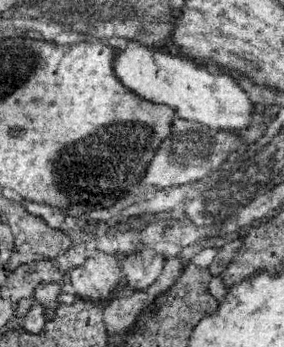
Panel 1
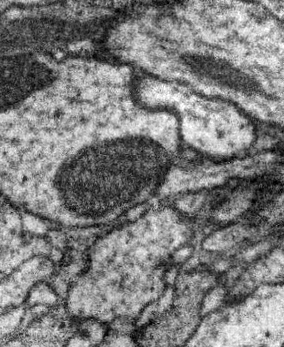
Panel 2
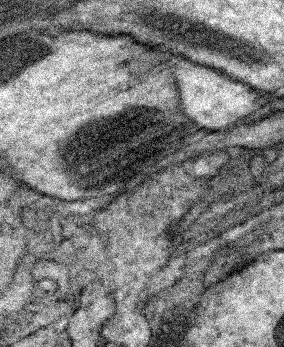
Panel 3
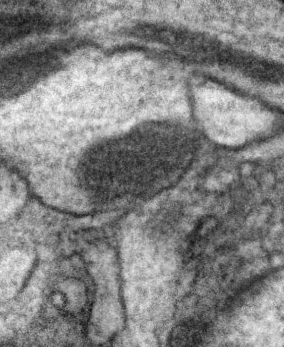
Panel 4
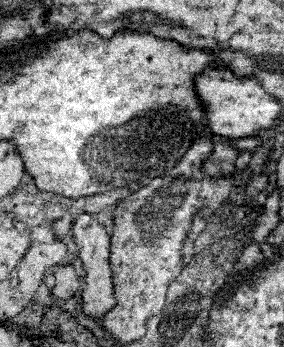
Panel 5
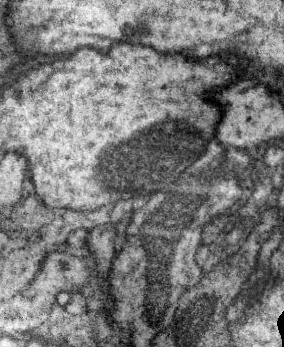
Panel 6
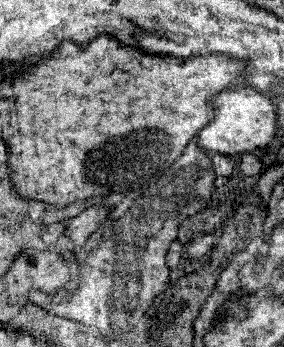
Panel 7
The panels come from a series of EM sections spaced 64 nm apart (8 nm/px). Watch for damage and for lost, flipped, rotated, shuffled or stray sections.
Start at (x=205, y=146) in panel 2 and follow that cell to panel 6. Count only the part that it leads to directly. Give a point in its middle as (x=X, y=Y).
(x=253, y=114)

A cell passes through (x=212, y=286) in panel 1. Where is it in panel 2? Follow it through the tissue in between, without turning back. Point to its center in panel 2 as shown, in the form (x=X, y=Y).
(x=218, y=295)

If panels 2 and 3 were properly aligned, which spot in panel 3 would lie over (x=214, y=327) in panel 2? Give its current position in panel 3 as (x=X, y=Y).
(x=218, y=295)

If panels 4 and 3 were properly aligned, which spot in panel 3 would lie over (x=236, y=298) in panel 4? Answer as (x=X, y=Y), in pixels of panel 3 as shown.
(x=227, y=282)

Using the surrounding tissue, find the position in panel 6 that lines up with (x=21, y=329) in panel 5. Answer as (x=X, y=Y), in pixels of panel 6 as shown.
(x=32, y=346)

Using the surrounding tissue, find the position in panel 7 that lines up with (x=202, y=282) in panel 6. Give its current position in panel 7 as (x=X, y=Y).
(x=169, y=286)

